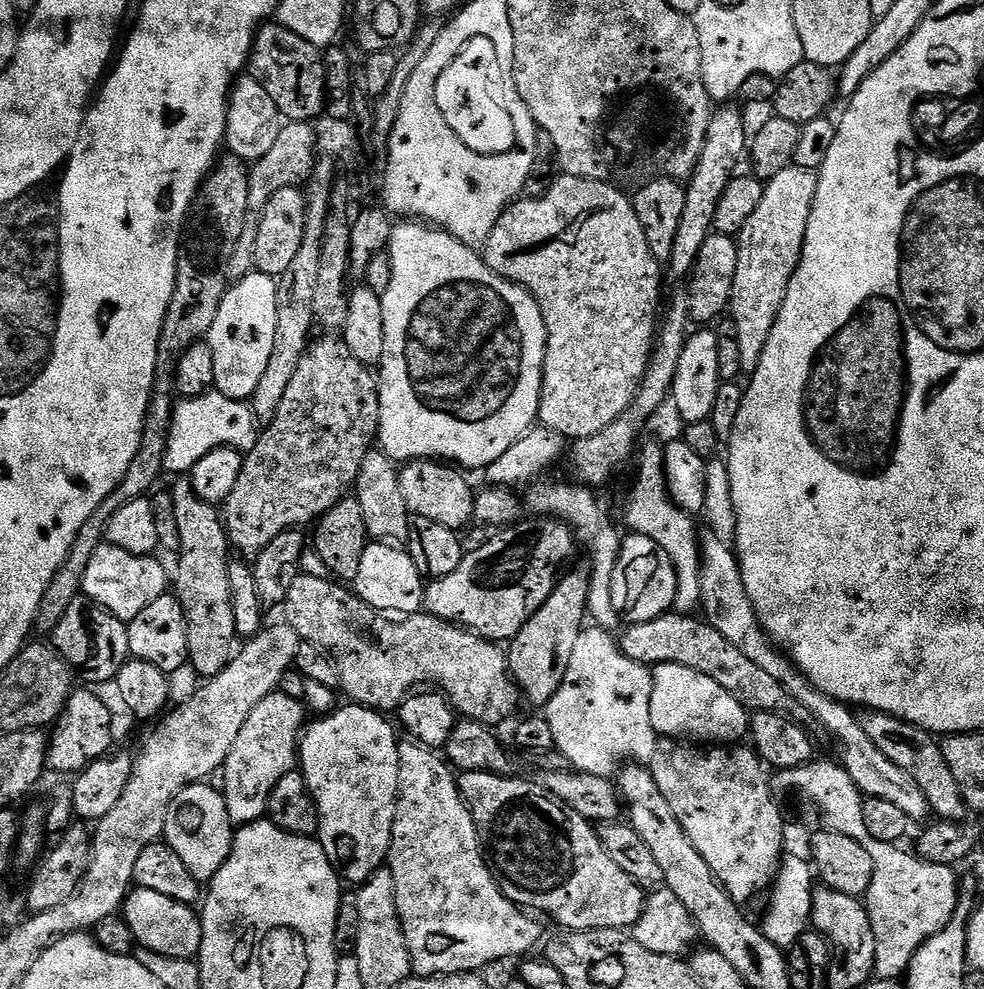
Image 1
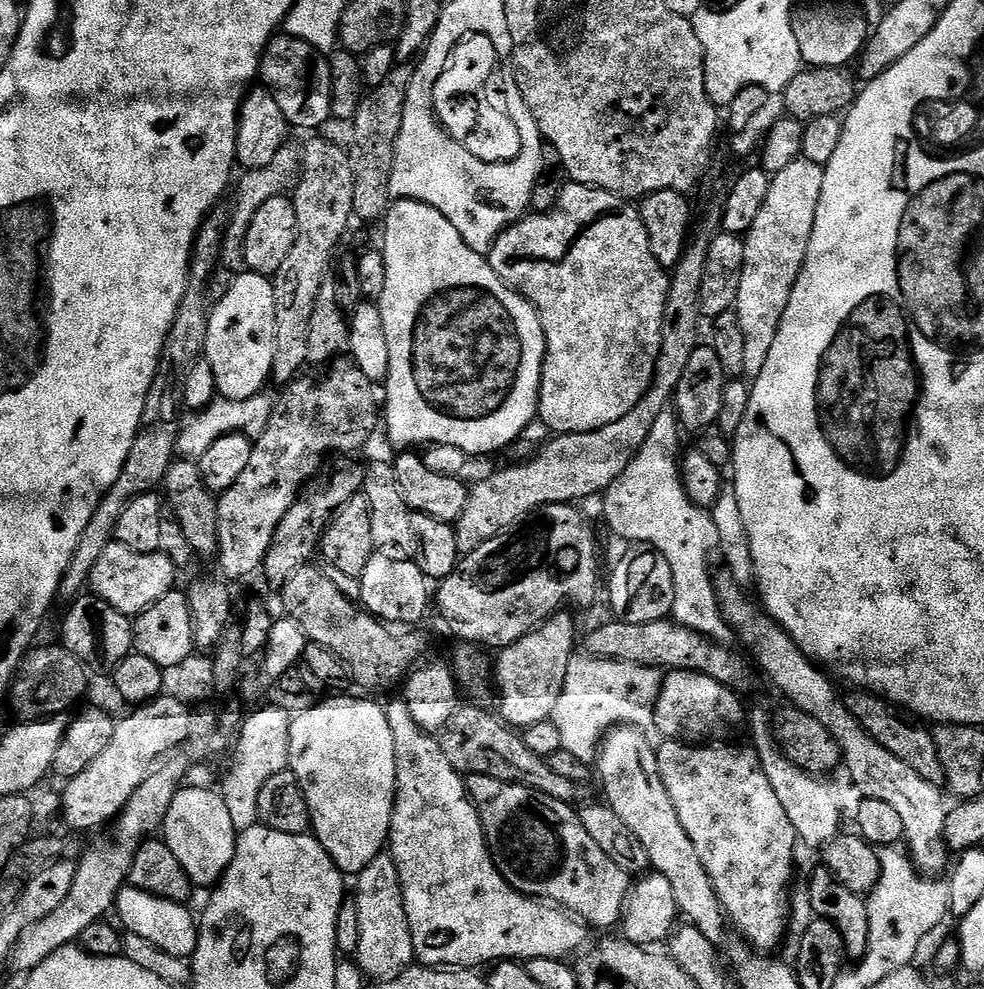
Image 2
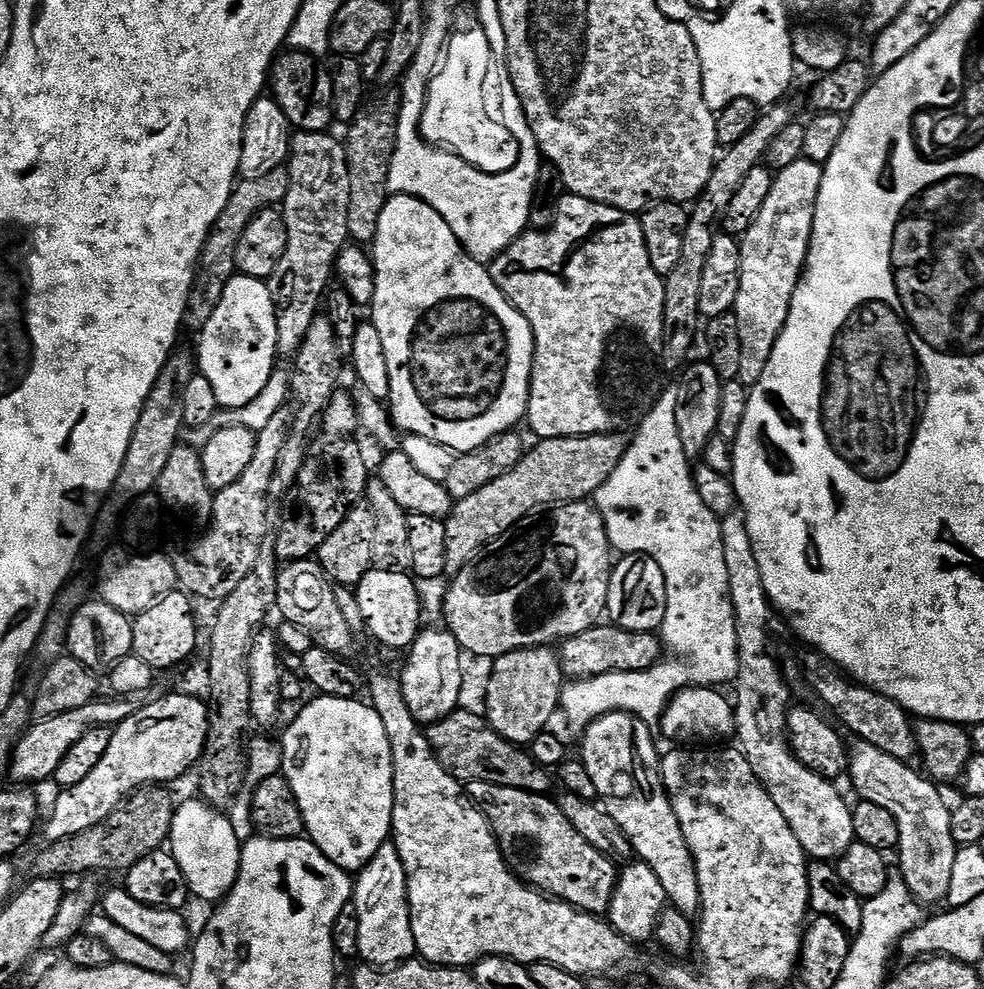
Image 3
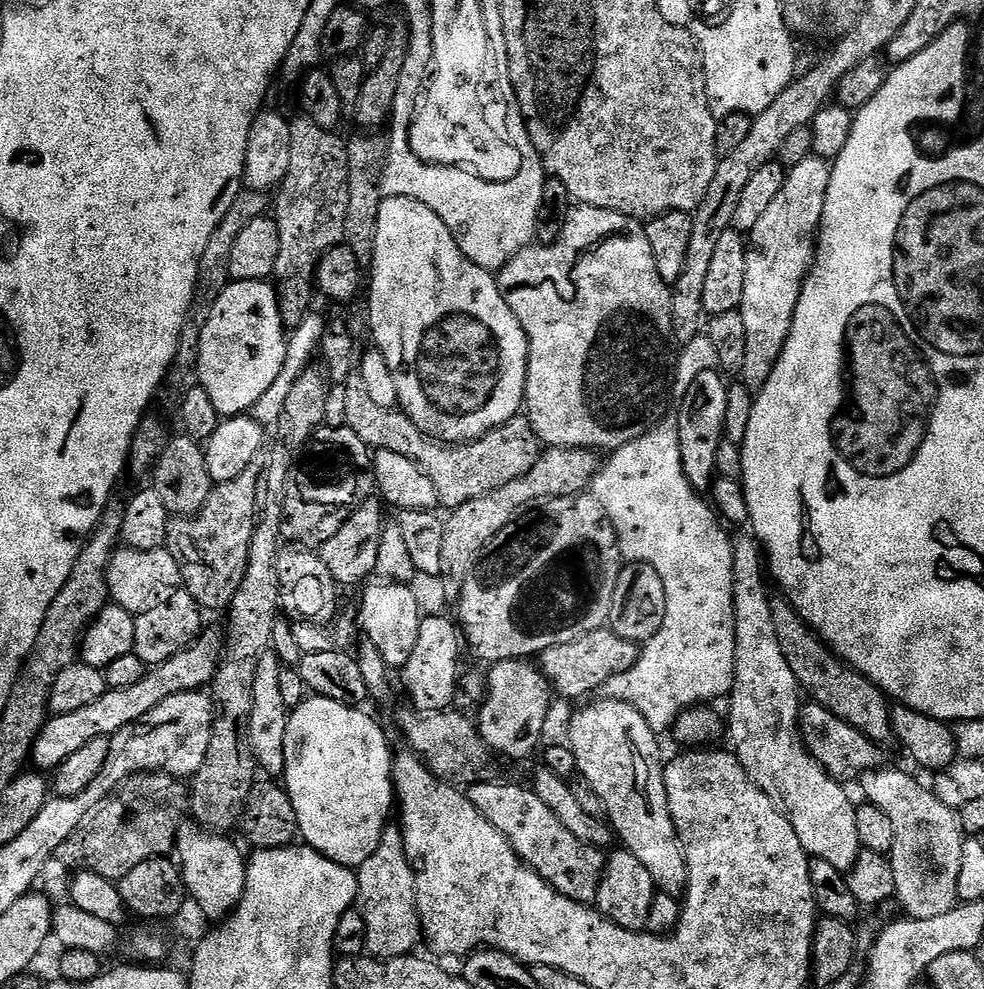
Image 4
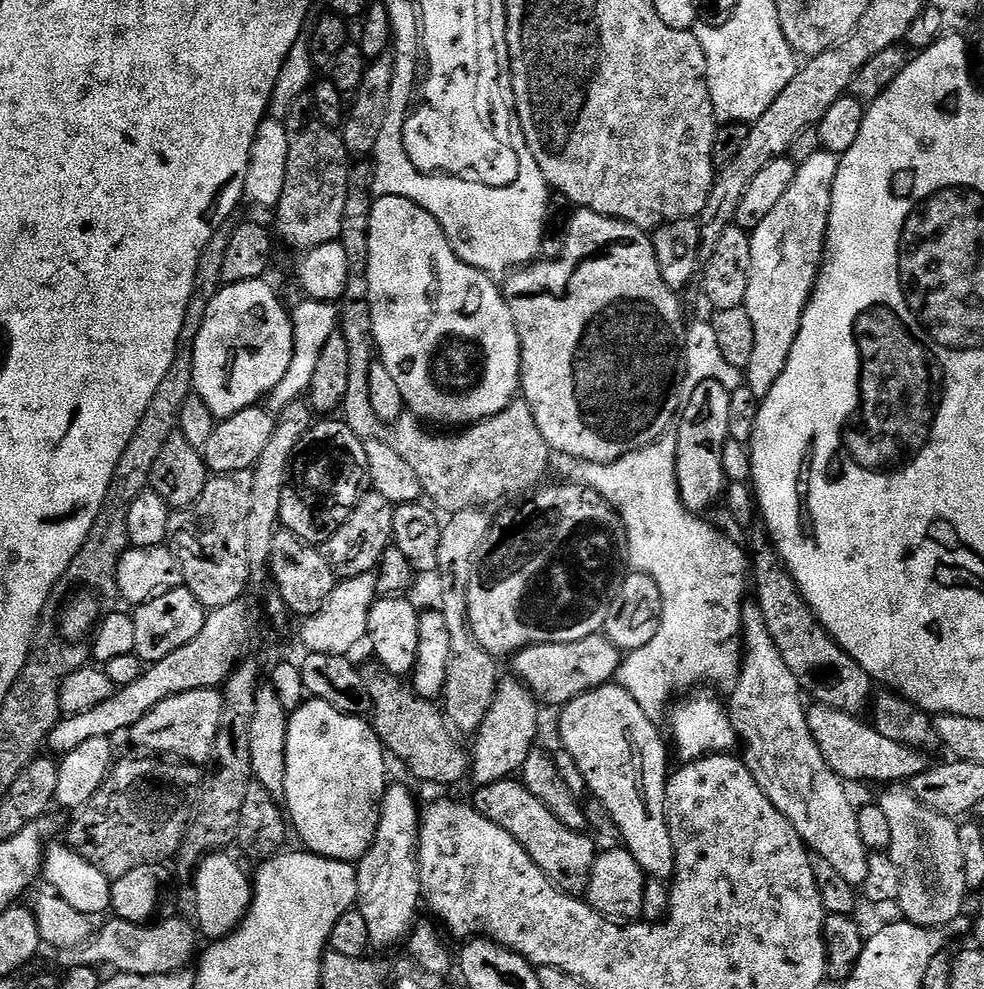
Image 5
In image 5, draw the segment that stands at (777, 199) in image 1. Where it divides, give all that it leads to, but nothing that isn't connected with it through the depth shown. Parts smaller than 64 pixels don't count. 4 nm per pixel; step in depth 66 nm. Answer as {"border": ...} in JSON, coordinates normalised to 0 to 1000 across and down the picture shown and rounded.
{"border":[[[834,152],[819,160],[819,164],[811,167],[807,184],[803,184],[803,192],[795,196],[791,208],[787,208],[787,212],[783,212],[778,220],[774,220],[769,231],[763,232],[762,289],[758,289],[756,311],[762,317],[762,327],[766,330],[766,354],[762,357],[762,366],[758,373],[758,390],[766,394],[770,401],[776,401],[783,390],[787,390],[791,378],[795,378],[799,370],[799,362],[803,362],[807,342],[811,342],[815,317],[825,300],[825,292],[829,289],[829,280],[833,277],[837,261],[837,244],[841,241],[841,217],[846,211],[846,193],[853,171],[854,159],[847,154]]]}

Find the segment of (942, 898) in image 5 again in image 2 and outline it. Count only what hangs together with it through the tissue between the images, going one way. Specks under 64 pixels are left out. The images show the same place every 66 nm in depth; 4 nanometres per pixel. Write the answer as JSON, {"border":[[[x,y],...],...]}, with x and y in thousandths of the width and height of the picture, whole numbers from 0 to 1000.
{"border":[[[733,577],[733,582],[731,579],[726,589],[732,619],[744,636],[747,646],[752,646],[760,654],[759,662],[766,668],[767,674],[771,678],[773,675],[780,683],[782,690],[801,707],[798,709],[804,715],[823,722],[823,726],[831,726],[831,730],[835,730],[835,734],[843,738],[854,755],[857,776],[862,776],[862,785],[870,792],[871,799],[875,801],[873,804],[878,807],[892,807],[892,811],[900,811],[909,815],[909,819],[913,819],[913,824],[917,826],[919,849],[923,853],[921,861],[927,877],[938,887],[954,887],[954,882],[959,877],[960,881],[965,874],[963,852],[959,850],[959,836],[964,822],[964,818],[959,817],[960,802],[952,794],[938,789],[928,777],[917,770],[917,766],[909,766],[904,758],[892,754],[892,750],[888,750],[888,746],[884,746],[884,742],[880,742],[880,738],[872,734],[857,709],[852,704],[850,708],[845,690],[833,680],[836,678],[817,662],[779,619],[760,611],[756,604],[759,603],[757,598],[750,593],[750,588],[746,588],[740,577]]]}

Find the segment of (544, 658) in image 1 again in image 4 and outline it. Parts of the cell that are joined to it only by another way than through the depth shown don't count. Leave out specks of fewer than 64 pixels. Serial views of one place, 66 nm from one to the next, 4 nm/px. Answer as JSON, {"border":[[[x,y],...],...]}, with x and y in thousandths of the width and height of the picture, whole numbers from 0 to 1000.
{"border":[[[537,665],[508,667],[495,677],[496,701],[492,704],[492,713],[486,723],[488,744],[505,765],[533,768],[545,755],[550,755],[549,743],[553,740],[553,731],[561,716],[562,695],[550,676]]]}

